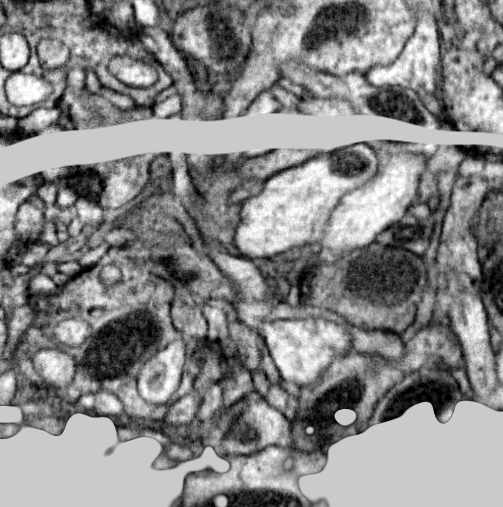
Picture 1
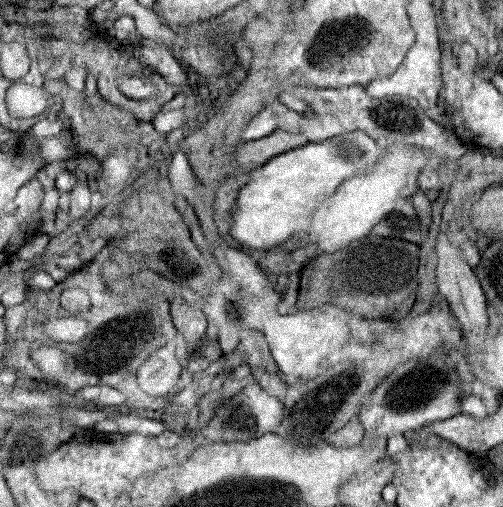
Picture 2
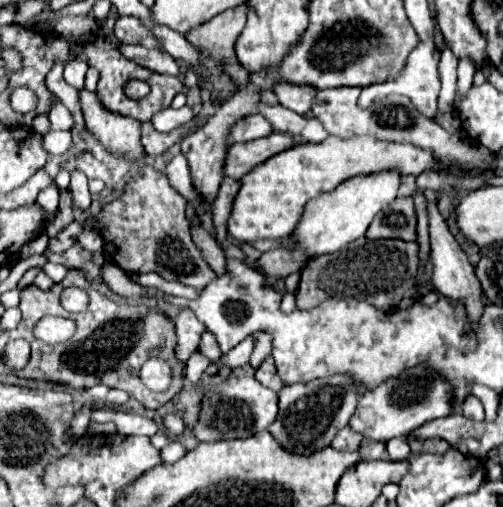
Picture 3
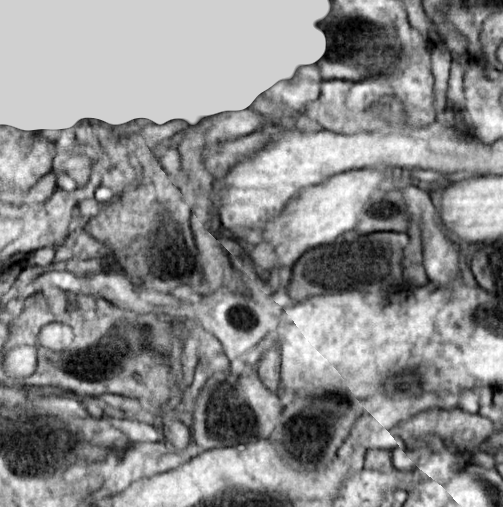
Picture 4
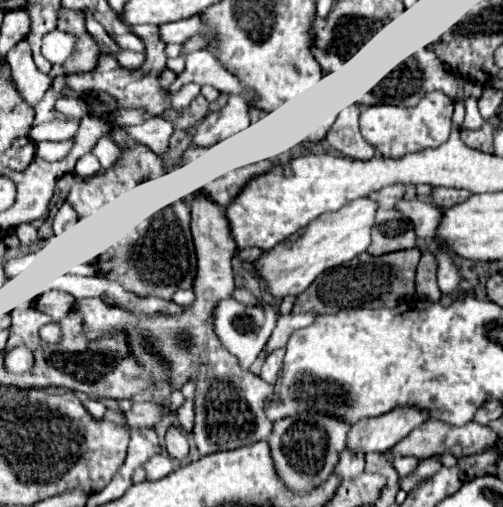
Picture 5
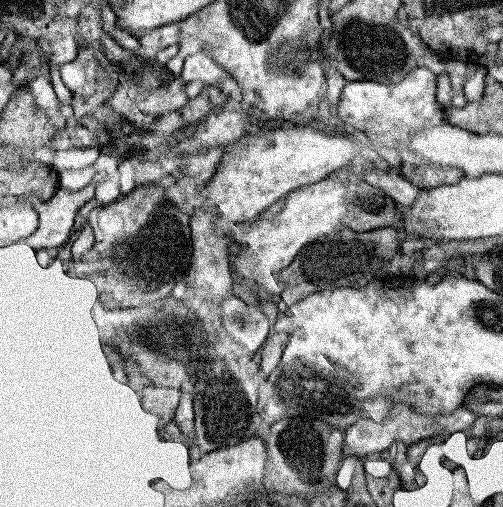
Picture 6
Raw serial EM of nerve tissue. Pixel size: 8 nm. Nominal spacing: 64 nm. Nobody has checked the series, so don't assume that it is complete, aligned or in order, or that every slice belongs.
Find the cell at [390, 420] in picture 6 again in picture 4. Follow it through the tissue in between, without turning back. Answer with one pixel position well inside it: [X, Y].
[463, 433]

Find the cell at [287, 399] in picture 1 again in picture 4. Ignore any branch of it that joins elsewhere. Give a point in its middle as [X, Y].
[270, 368]

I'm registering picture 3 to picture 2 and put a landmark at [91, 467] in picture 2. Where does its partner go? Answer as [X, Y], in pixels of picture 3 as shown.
[91, 467]

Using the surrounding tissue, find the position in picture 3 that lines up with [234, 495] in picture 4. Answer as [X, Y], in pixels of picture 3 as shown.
[228, 488]

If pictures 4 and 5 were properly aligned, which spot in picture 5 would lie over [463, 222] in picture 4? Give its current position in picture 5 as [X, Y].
[475, 238]

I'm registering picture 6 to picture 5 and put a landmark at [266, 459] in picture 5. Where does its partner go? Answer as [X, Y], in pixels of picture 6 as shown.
[264, 456]

